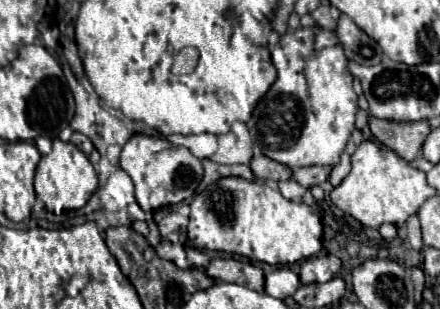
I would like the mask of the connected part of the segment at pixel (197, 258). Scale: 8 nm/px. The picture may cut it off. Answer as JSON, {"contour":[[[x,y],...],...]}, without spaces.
{"contour":[[[187,246],[187,258],[189,258],[191,264],[197,266],[197,268],[207,268],[207,266],[209,266],[209,258],[207,258],[207,254],[201,252],[201,250],[197,250],[197,248]]]}

